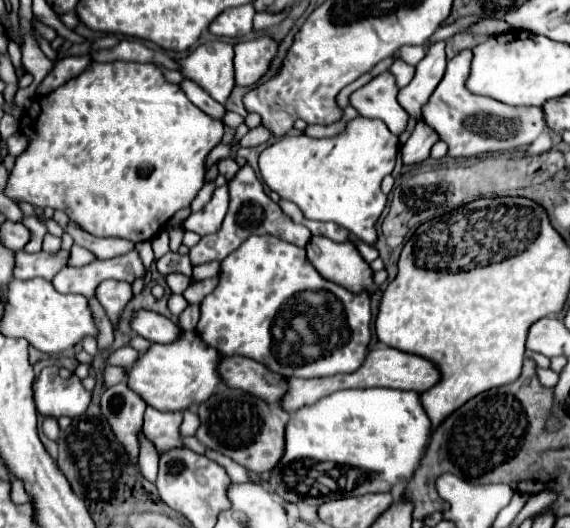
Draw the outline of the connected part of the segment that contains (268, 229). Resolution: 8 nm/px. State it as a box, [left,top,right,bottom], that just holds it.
[189,165,311,267]

